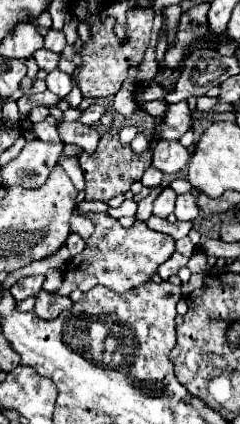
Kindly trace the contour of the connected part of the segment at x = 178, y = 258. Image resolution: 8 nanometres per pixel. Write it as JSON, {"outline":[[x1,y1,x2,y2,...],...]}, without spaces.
{"outline":[[175,251,175,253,173,253,173,255,171,255,171,257,169,257,161,267,159,267,157,273,159,273,161,279,165,281,165,279,169,279,171,275,177,275,177,271,179,271,183,265,187,265,187,261,189,261,187,257,183,257,181,253]]}

